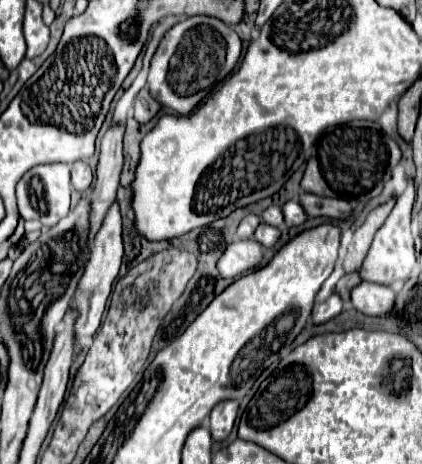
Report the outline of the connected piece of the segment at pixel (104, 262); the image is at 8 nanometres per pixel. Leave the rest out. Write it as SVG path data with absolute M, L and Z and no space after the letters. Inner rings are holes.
M113 202L103 218L101 228L97 230L93 242L91 242L91 258L89 264L85 268L85 276L81 278L77 296L73 300L73 308L79 312L77 324L75 324L75 336L93 336L101 324L101 316L105 312L105 304L107 298L111 294L113 288L113 280L119 274L121 268L121 260L123 260L123 240L121 240L121 214L119 214L119 204Z

